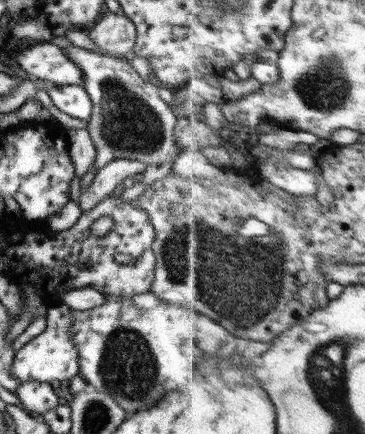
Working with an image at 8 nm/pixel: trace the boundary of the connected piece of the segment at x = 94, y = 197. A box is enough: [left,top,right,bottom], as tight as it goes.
[79,159,148,211]

